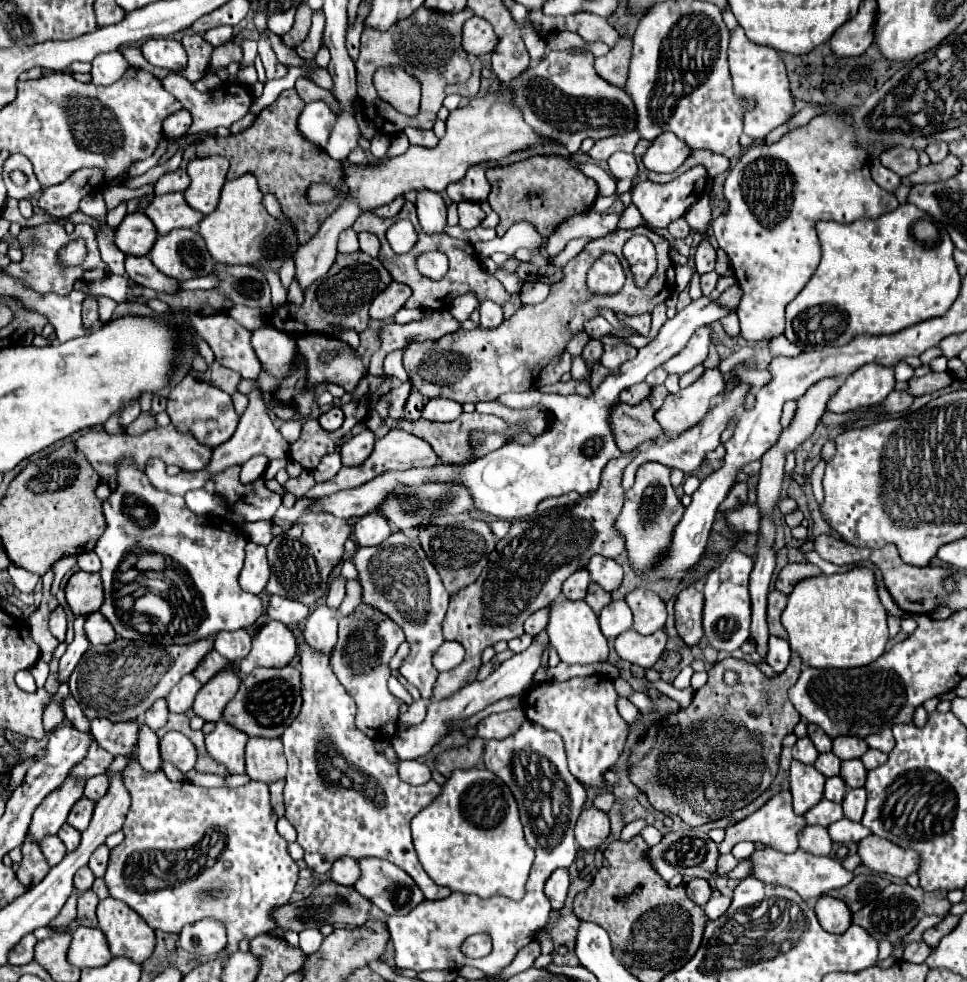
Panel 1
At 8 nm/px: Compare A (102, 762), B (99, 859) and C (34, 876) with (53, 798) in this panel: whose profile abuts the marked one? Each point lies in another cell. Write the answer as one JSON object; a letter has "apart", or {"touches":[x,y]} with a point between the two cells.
{"A":{"touches":[77,777]},"B":"apart","C":{"touches":[33,837]}}

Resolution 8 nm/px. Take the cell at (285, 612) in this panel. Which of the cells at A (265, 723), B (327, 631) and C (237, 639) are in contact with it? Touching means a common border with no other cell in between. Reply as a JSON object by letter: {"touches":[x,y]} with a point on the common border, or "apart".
{"A":"apart","B":{"touches":[305,619]},"C":"apart"}

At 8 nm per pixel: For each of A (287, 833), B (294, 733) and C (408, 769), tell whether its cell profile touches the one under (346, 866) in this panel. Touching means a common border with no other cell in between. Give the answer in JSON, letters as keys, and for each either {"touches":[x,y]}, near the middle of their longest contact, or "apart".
{"A":"apart","B":{"touches":[342,857]},"C":"apart"}

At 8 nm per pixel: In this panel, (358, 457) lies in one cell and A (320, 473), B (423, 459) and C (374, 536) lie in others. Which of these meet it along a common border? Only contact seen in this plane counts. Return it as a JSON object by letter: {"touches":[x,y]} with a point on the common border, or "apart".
{"A":{"touches":[340,458]},"B":{"touches":[365,460]},"C":"apart"}

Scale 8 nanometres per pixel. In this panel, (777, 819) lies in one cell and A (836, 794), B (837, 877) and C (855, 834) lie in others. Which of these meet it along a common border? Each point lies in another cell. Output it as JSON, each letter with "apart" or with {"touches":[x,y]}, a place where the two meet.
{"A":"apart","B":{"touches":[781,851]},"C":"apart"}

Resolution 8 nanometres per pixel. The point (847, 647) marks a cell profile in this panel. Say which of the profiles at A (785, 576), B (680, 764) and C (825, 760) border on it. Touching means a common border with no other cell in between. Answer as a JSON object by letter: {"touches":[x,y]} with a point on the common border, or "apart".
{"A":{"touches":[801,580]},"B":{"touches":[799,657]},"C":"apart"}

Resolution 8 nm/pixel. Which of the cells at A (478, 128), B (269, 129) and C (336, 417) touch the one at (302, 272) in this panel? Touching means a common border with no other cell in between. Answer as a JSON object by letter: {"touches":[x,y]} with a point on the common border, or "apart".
{"A":{"touches":[356,202]},"B":{"touches":[325,219]},"C":"apart"}

